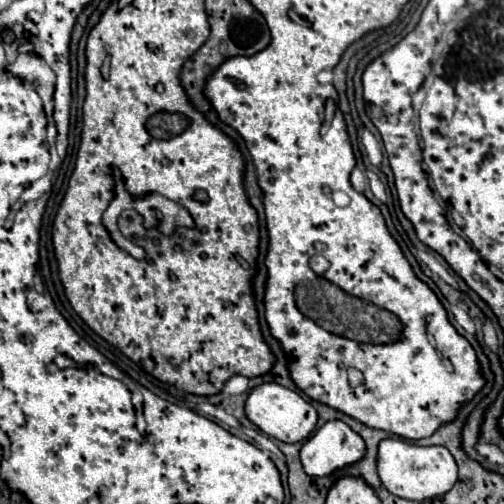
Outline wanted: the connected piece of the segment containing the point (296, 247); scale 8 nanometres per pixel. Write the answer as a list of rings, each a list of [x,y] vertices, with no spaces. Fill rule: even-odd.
[[[350,11],[350,15],[342,17],[342,23],[328,25],[326,29],[322,25],[318,29],[314,23],[270,25],[272,41],[300,41],[302,61],[280,47],[268,45],[254,57],[232,57],[220,65],[208,79],[204,93],[220,119],[244,137],[254,159],[258,185],[264,191],[270,237],[266,255],[268,273],[304,273],[304,279],[310,279],[308,261],[316,253],[316,241],[326,245],[330,269],[348,265],[352,261],[352,249],[360,245],[360,253],[368,253],[368,285],[372,285],[372,297],[364,299],[398,315],[406,329],[406,335],[394,345],[362,345],[330,333],[324,335],[312,319],[298,311],[294,297],[266,297],[266,321],[282,349],[292,355],[290,375],[294,383],[310,399],[334,407],[368,427],[416,441],[430,437],[440,425],[454,421],[458,409],[472,401],[486,381],[476,351],[452,327],[436,293],[416,277],[400,245],[390,235],[380,209],[362,193],[354,191],[348,177],[340,181],[344,191],[332,191],[332,153],[328,153],[328,133],[322,135],[320,129],[324,123],[324,105],[328,99],[337,100],[338,93],[331,84],[326,85],[325,91],[325,85],[316,83],[314,99],[320,105],[308,101],[300,65],[306,63],[317,81],[320,71],[334,69],[354,41],[374,29],[382,29],[362,25],[360,19],[360,11]],[[348,367],[362,371],[364,381],[358,387],[348,385]]]

